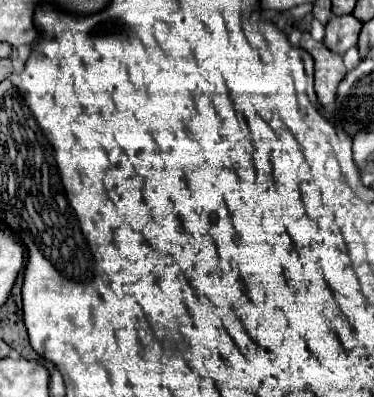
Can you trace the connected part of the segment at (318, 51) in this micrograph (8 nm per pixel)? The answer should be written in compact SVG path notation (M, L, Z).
M309 32L303 34L299 46L307 50L315 60L315 94L319 102L323 106L331 106L337 98L337 86L347 74L343 58L331 52L323 42L313 40Z

